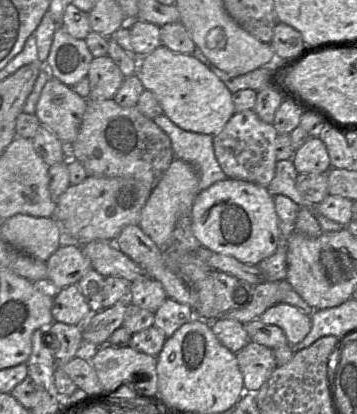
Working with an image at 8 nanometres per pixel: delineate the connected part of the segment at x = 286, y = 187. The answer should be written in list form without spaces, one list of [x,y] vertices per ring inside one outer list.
[[[292,159],[277,161],[276,172],[272,181],[267,186],[269,192],[275,195],[283,195],[297,203],[300,208],[317,211],[316,204],[304,198],[296,187],[298,172]]]

